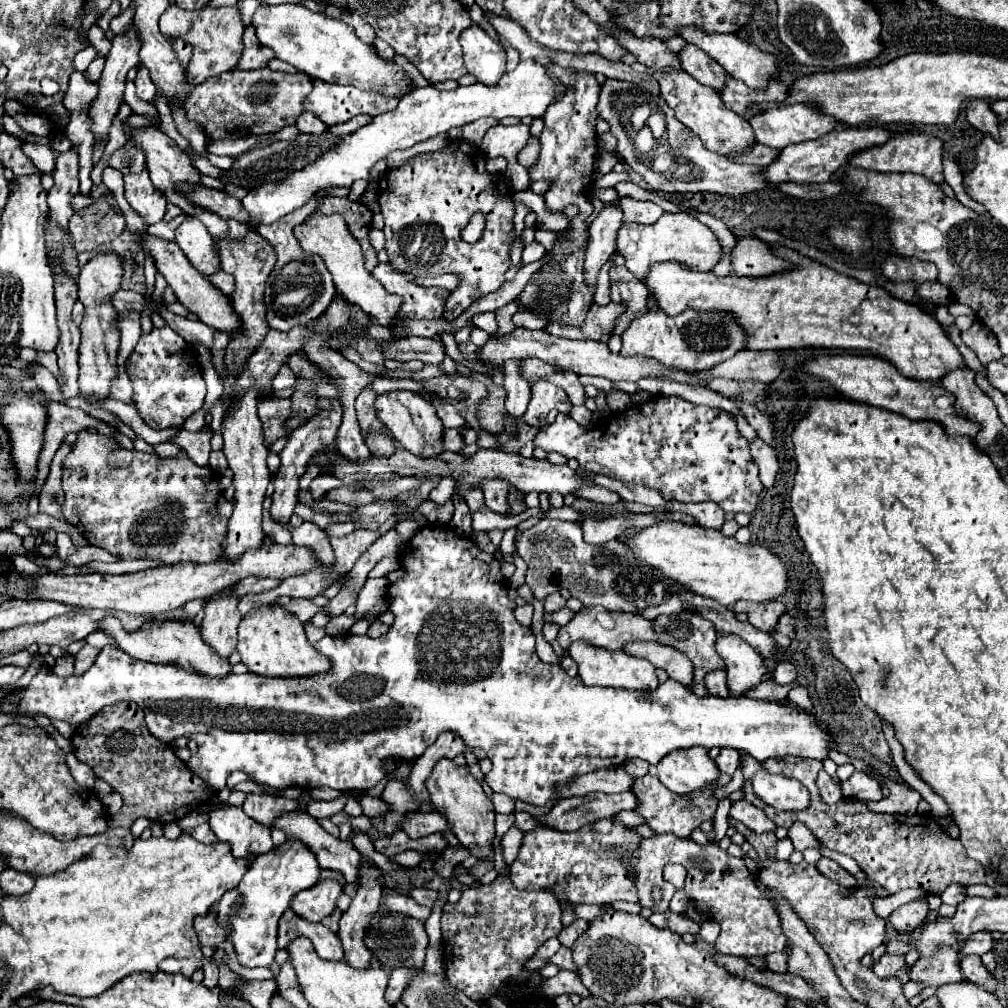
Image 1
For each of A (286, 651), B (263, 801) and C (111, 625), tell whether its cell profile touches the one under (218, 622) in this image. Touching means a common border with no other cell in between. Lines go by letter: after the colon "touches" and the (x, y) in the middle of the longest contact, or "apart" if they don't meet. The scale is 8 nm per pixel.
A: touches (236, 633)
B: apart
C: touches (209, 646)

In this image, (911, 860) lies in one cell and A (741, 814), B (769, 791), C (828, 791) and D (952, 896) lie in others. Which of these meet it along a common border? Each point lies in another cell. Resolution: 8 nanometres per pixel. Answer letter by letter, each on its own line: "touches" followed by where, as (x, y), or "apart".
A: touches (761, 809)
B: touches (786, 776)
C: touches (819, 792)
D: touches (952, 883)

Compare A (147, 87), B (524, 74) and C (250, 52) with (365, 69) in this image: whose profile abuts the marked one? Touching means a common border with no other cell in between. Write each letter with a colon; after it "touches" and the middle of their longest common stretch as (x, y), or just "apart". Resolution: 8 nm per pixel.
A: apart
B: touches (406, 93)
C: touches (261, 42)

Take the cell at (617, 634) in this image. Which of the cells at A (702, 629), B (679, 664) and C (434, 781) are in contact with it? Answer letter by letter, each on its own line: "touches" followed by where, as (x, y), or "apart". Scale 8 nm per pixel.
A: touches (653, 630)
B: touches (638, 640)
C: apart

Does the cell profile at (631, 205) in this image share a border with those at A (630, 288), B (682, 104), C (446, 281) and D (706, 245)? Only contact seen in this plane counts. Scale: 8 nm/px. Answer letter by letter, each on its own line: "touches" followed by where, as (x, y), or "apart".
A: apart
B: apart
C: apart
D: touches (644, 223)

